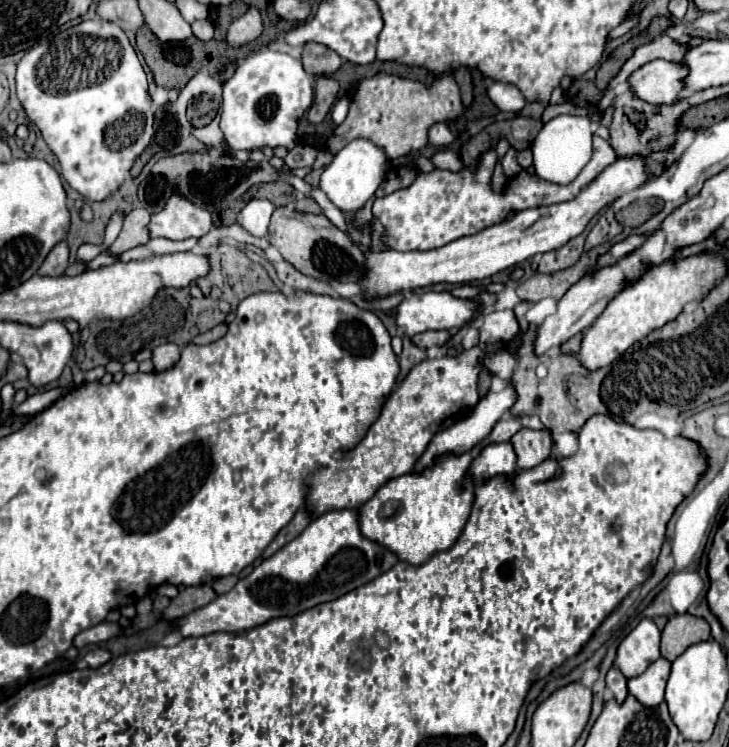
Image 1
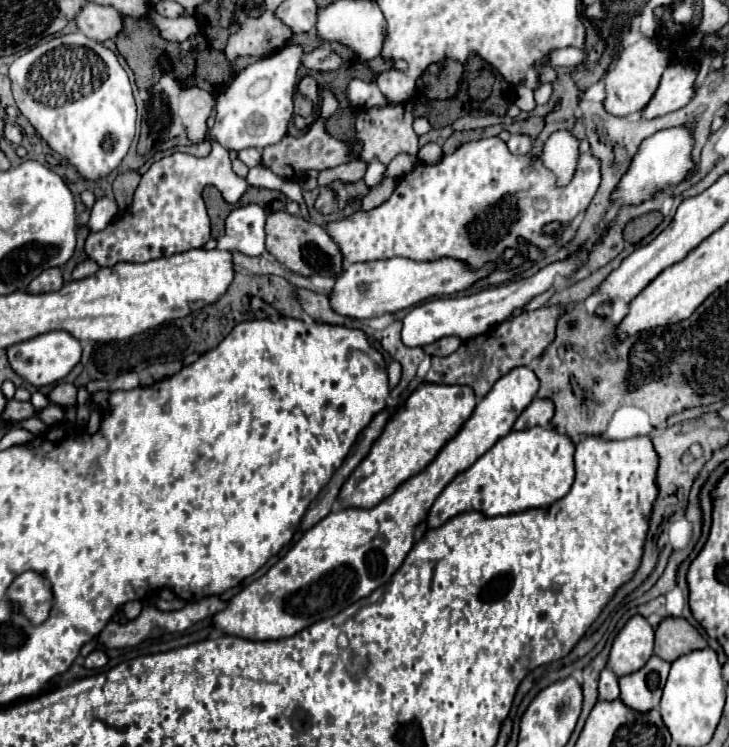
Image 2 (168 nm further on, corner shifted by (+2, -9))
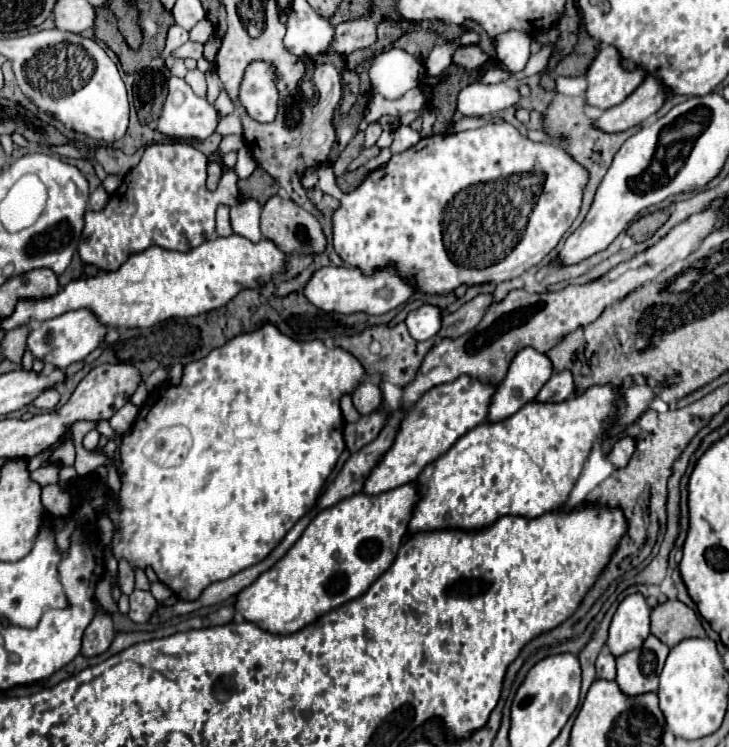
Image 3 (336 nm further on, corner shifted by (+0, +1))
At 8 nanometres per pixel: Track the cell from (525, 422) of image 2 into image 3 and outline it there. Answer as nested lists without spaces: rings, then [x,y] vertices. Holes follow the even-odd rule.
[[[559,372],[559,374],[553,374],[549,382],[539,390],[535,402],[543,402],[543,404],[565,402],[567,398],[571,398],[571,394],[575,394],[571,372]]]

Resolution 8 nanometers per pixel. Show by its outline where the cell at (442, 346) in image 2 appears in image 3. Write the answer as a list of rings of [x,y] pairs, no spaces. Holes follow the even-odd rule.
[[[479,294],[477,298],[465,302],[457,312],[447,314],[443,318],[443,328],[439,330],[439,336],[441,338],[459,338],[459,336],[471,332],[471,328],[475,328],[475,324],[479,324],[479,320],[483,318],[483,312],[491,304],[491,300],[493,300],[491,294]]]

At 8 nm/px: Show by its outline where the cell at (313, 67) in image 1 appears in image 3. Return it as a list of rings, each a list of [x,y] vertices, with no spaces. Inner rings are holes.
[[[367,16],[363,20],[343,22],[343,24],[335,26],[331,52],[347,56],[357,48],[371,46],[375,42],[375,38],[377,38],[375,36],[375,28],[377,28],[377,24],[371,20],[371,16]]]

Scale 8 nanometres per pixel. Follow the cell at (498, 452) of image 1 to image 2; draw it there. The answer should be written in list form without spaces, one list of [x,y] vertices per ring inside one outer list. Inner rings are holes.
[[[533,426],[509,432],[443,488],[427,514],[427,526],[439,528],[447,520],[471,510],[493,518],[499,514],[525,512],[529,508],[549,508],[573,486],[573,452],[573,440],[555,428]]]

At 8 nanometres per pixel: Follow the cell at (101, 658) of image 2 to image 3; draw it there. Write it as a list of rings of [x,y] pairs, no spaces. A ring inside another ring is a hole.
[[[99,610],[95,620],[87,626],[87,632],[83,636],[81,654],[83,656],[99,656],[111,646],[113,638],[115,638],[115,632],[113,632],[111,616],[103,614],[103,610]]]

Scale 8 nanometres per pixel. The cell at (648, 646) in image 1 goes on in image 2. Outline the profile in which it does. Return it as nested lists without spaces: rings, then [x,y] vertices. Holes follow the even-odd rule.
[[[633,616],[619,630],[609,654],[609,668],[617,676],[637,672],[653,654],[653,628],[643,616]]]

